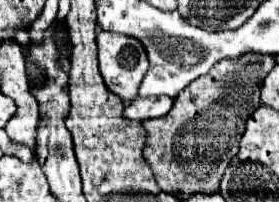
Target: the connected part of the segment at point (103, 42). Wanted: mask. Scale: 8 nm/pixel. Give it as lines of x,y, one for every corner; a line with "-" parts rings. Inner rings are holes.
101,29
97,33
97,47
99,47
99,71
101,71
109,91
117,93
123,101
135,99
137,89
149,69
149,59
147,59
147,51
145,51
143,43
131,35

